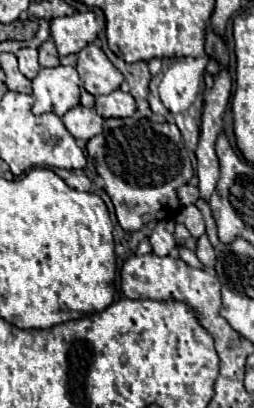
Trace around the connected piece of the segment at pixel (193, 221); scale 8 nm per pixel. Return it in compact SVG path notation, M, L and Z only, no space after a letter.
M192 204L192 206L186 206L186 208L178 214L176 220L182 222L182 224L190 230L190 234L192 234L194 238L202 236L204 230L206 230L206 226L204 226L204 218L202 218L202 212L200 212L194 204Z

